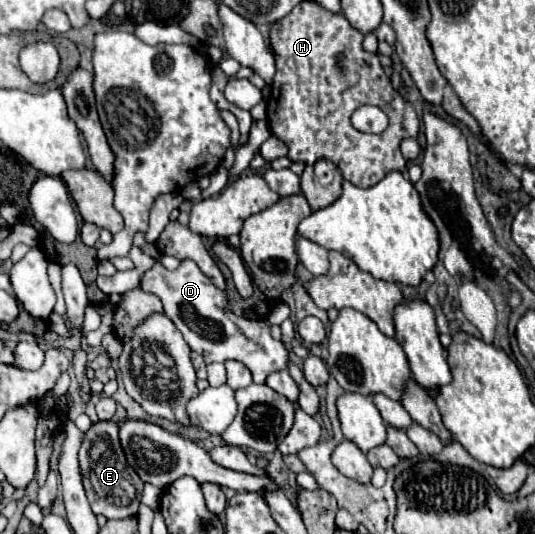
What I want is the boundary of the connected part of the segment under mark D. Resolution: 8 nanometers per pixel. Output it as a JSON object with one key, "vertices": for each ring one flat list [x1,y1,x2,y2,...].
{"vertices":[[156,259,154,267,142,275,140,287,160,297,164,305,164,313,182,331,190,349,200,353,206,363,228,361,228,359,242,361,252,371,256,383,264,383,270,373,288,367,288,351,282,341,276,341,270,335,268,323,260,319,254,321,246,317,236,317,232,311,228,311,226,293,220,291,198,269,194,261,182,261,182,265,176,271,168,271]]}

